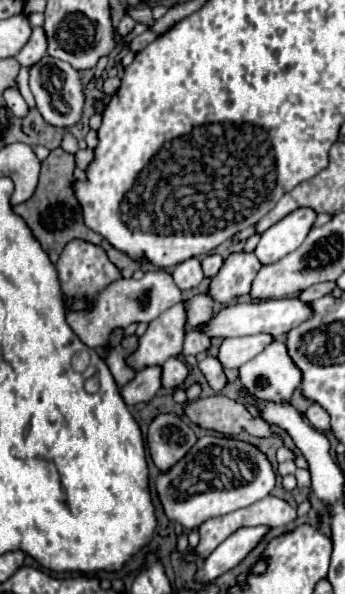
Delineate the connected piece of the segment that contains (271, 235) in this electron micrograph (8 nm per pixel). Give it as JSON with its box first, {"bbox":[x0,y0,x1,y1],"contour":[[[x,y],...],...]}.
{"bbox":[255,208,317,264],"contour":[[[299,208],[265,230],[255,248],[255,256],[259,258],[259,262],[271,264],[293,252],[309,234],[315,216],[317,214],[311,208]]]}

